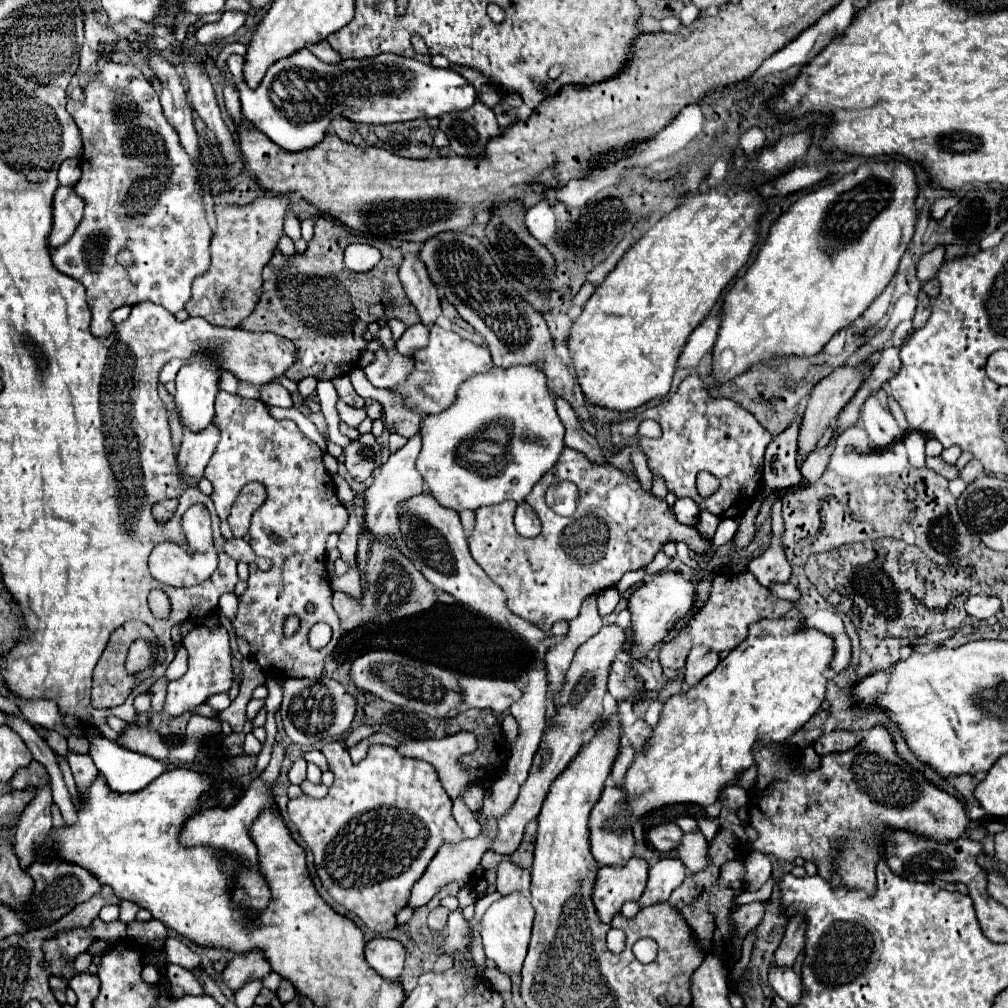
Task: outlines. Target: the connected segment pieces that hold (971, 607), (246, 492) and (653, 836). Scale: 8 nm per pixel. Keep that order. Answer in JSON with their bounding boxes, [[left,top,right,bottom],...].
[[965,594,1001,620],[227,482,267,538],[647,822,683,852]]

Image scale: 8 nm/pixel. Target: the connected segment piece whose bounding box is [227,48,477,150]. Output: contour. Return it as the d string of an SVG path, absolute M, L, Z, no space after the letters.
M303 48L289 58L277 60L257 88L245 84L243 56L231 54L227 70L233 74L235 88L239 90L245 120L255 124L283 150L315 146L327 134L337 112L353 122L393 124L461 112L471 108L477 98L475 88L455 70L435 68L399 54L377 54L363 60L325 64Z

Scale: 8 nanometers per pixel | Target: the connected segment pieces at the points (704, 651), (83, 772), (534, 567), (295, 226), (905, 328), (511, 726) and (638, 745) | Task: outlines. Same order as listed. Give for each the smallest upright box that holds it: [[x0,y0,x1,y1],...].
[[685,646,719,686],[67,750,97,794],[469,446,709,630],[285,214,301,242],[893,320,913,348],[501,714,518,743],[623,720,653,752]]

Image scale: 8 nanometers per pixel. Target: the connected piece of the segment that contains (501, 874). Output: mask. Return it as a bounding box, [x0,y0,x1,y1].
[497,862,531,896]

